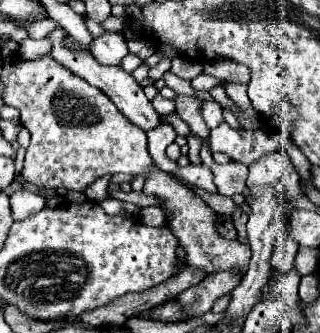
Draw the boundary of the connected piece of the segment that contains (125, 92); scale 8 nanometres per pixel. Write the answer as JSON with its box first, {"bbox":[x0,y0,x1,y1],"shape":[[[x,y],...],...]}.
{"bbox":[46,27,158,131],"shape":[[[56,27],[54,31],[50,31],[50,33],[46,35],[46,39],[50,39],[50,45],[52,45],[50,55],[52,55],[58,63],[62,63],[62,65],[68,67],[72,73],[76,73],[76,75],[80,75],[82,79],[86,79],[90,85],[94,85],[94,87],[98,87],[100,91],[104,91],[104,93],[114,101],[114,105],[116,105],[132,123],[136,123],[136,125],[142,127],[144,131],[148,131],[148,129],[152,129],[152,127],[158,125],[158,113],[154,111],[154,107],[152,107],[152,103],[148,101],[148,97],[144,95],[142,87],[132,79],[130,73],[126,73],[120,65],[102,65],[102,63],[98,63],[88,49],[70,49],[70,47],[66,45],[66,37],[68,37],[68,33],[66,33],[64,29],[60,29],[60,27]]]}

